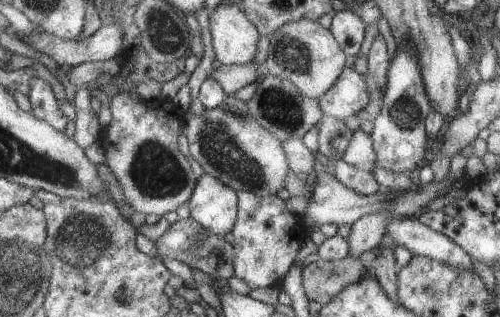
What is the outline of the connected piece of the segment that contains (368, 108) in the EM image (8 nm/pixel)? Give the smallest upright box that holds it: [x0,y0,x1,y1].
[355,33,389,121]

